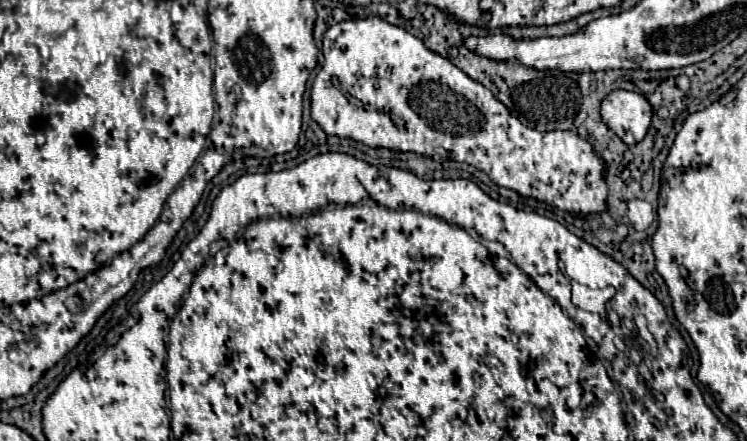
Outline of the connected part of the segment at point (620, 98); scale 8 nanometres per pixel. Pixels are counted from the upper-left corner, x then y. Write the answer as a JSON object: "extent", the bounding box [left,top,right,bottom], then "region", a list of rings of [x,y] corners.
{"extent":[602,89,652,145],"region":[[[616,89],[602,101],[602,119],[624,143],[634,145],[650,127],[652,105],[636,91]]]}

